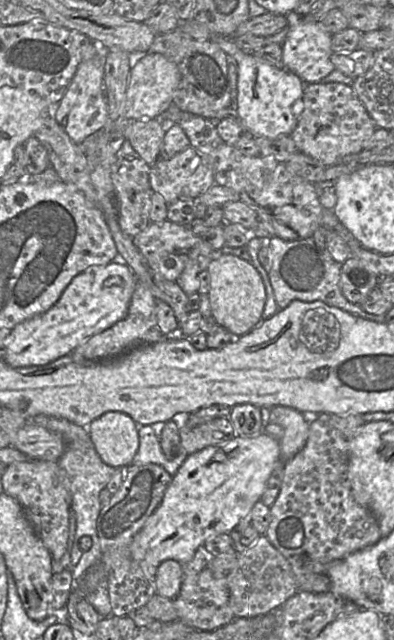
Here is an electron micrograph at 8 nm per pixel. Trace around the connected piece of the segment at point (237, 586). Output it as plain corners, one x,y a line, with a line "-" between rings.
260,535
253,545
238,546
236,550
237,564
225,577
229,603
235,618
254,618
268,614
298,592
289,562
265,535

